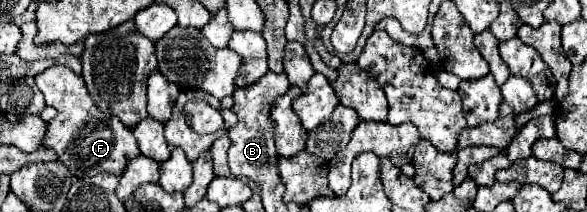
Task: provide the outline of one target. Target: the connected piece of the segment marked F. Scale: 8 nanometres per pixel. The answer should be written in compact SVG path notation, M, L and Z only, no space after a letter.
M53 65L39 73L35 77L35 83L43 91L47 105L57 107L59 111L57 117L47 123L47 135L43 137L41 147L53 149L59 155L59 161L71 171L71 175L93 177L101 171L123 175L123 167L127 167L131 159L139 157L141 151L137 147L133 131L119 123L119 119L115 119L113 115L101 113L95 107L81 75L75 75L69 67Z

